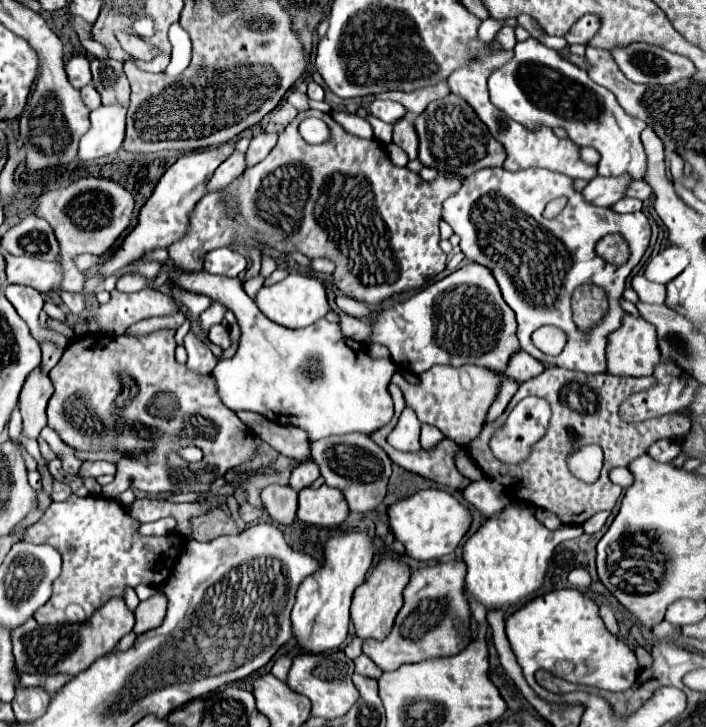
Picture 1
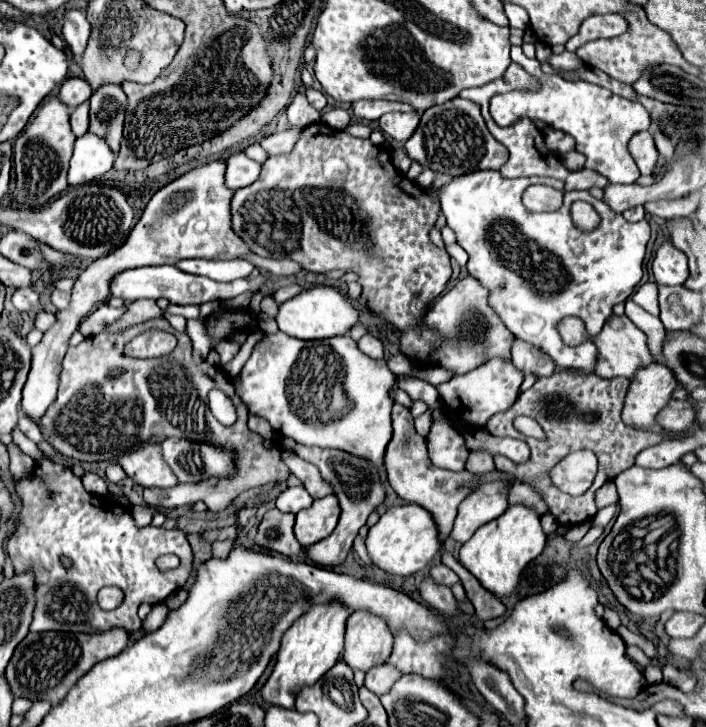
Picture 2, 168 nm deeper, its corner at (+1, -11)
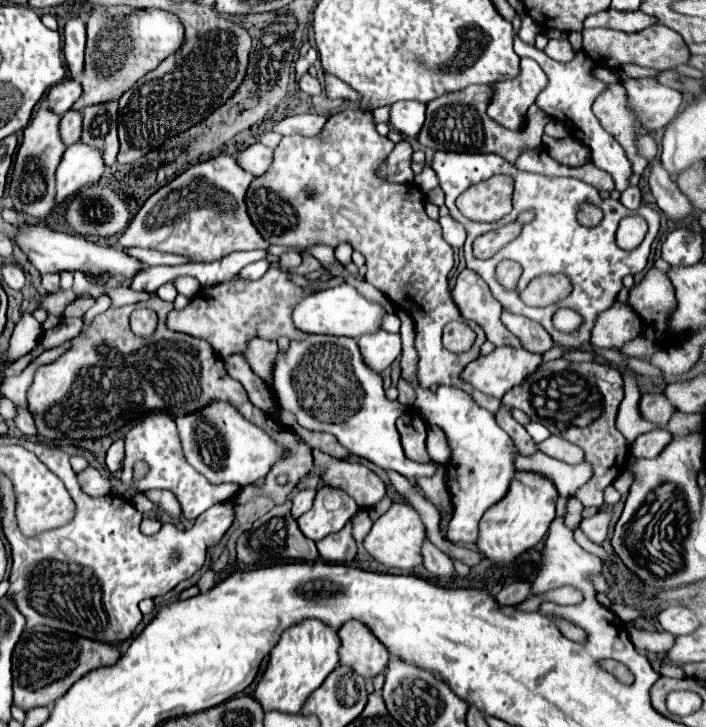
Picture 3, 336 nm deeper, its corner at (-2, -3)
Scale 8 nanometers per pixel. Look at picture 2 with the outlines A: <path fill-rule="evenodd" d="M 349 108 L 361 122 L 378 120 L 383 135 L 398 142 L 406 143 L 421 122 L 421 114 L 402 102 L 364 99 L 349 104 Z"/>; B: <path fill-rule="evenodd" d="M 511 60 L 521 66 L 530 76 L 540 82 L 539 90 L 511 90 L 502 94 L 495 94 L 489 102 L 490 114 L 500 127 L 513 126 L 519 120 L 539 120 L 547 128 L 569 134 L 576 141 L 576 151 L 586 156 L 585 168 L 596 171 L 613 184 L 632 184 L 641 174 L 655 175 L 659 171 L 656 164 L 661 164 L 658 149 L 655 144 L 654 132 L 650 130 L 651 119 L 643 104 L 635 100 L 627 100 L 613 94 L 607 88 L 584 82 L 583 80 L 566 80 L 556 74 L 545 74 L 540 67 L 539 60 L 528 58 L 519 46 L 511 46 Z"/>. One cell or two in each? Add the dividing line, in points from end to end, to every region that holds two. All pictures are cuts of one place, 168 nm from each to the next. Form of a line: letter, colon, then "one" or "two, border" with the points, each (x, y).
A: two, border (414, 111), (389, 111), (377, 119)
B: two, border (649, 130), (643, 129), (638, 131), (628, 141), (627, 146), (631, 158), (641, 173)

